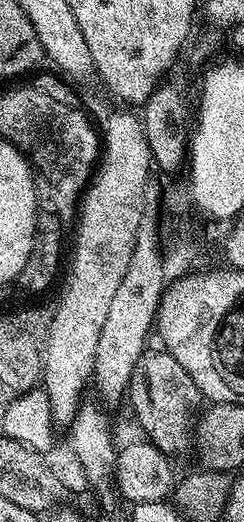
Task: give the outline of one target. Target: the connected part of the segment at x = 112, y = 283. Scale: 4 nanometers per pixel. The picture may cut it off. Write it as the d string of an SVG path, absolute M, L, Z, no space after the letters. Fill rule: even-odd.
M126 108L114 111L106 120L102 136L101 154L89 185L85 188L78 205L76 224L76 249L72 252L72 265L67 265L63 277L64 289L60 292L60 301L54 304L48 345L44 351L44 374L42 387L50 402L50 414L53 425L71 425L72 419L80 409L84 387L88 379L93 379L96 371L96 355L98 354L98 337L102 335L102 326L106 322L106 314L110 310L114 293L122 283L126 270L130 267L130 256L134 254L134 240L138 234L138 222L142 222L144 213L145 188L150 183L150 166L154 161L146 142L143 121L139 115L130 113Z

